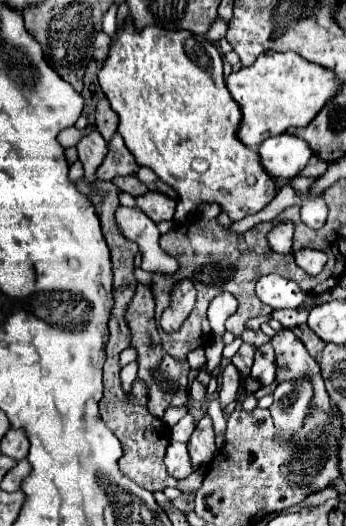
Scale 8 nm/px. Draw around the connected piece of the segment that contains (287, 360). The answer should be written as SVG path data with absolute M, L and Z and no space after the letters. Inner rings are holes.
M286 328L284 332L278 332L272 338L272 346L276 352L276 380L298 380L298 376L310 376L310 382L314 384L314 398L312 406L318 406L322 410L330 410L330 398L326 394L326 388L322 384L320 366L316 360L306 352L304 344Z

